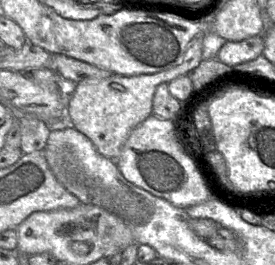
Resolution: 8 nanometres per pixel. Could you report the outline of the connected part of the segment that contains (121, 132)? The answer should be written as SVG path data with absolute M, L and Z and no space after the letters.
M196 36L189 43L183 61L166 71L135 76L112 74L103 79L85 79L72 86L72 94L66 99L68 124L87 136L101 155L116 160L131 131L152 115L157 86L187 75L201 63L202 43L203 36Z

